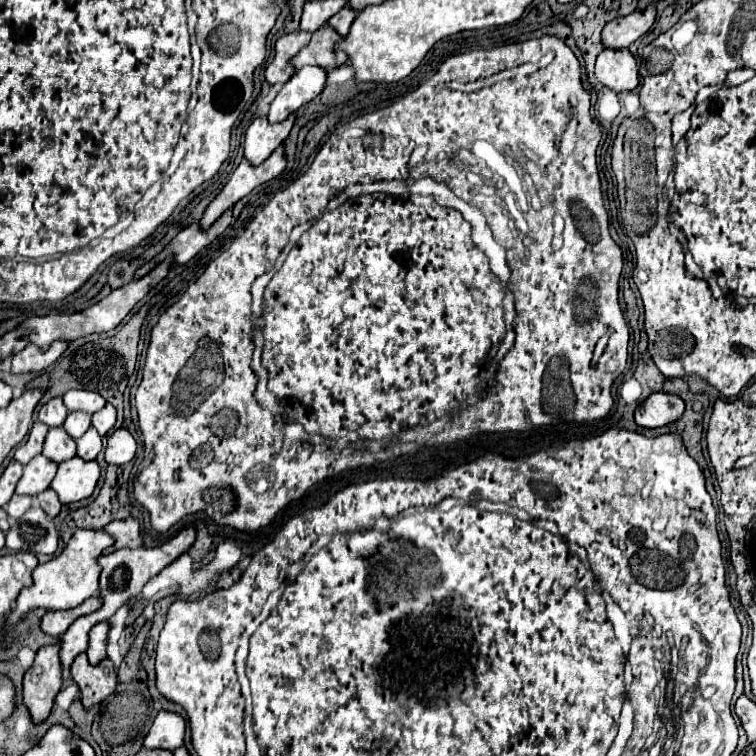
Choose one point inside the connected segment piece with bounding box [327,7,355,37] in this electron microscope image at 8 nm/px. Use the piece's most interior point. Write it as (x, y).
(341, 21)

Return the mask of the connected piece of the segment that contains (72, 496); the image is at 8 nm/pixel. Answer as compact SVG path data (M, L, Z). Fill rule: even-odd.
M71 457L59 463L59 471L51 483L51 489L59 495L61 503L73 503L87 499L99 479L97 461L85 461L81 457Z

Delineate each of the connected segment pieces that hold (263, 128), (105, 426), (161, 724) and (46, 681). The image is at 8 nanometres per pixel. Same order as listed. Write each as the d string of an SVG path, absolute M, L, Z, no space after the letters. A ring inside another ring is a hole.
M295 115L287 117L281 123L271 125L265 117L257 117L245 133L245 159L251 165L263 163L289 135Z
M107 403L101 411L93 413L93 425L99 431L99 435L109 433L113 429L115 421L117 421L117 411L115 411L115 407L111 403Z
M161 709L159 715L155 717L155 721L153 721L143 745L147 749L169 749L169 751L175 751L177 747L183 745L185 727L187 727L187 723L185 723L185 719L179 713Z
M59 643L41 647L33 665L23 677L23 703L29 707L33 719L41 723L51 713L55 695L63 687L63 669L59 663Z

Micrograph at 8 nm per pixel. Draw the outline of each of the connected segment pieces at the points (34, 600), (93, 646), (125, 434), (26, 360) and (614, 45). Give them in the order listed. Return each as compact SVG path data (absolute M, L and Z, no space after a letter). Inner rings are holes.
M85 529L75 531L75 535L65 545L61 555L53 557L47 563L37 565L37 569L33 571L33 585L19 593L15 609L5 619L3 637L7 637L15 629L15 625L33 609L47 609L47 611L73 609L79 603L83 603L85 599L97 595L97 591L99 591L99 583L97 583L99 581L99 565L95 563L95 559L103 553L105 547L111 547L111 545L113 545L113 539L105 531L85 531Z
M101 621L89 631L89 663L97 665L101 659L107 657L107 633L109 633L109 623Z
M117 429L107 439L105 461L111 465L123 465L135 457L135 451L137 451L137 443L135 443L133 435L127 429Z
M55 341L47 351L41 351L35 345L27 345L23 351L11 355L11 373L31 373L31 371L43 371L51 363L55 363L61 353L65 351L67 343Z
M649 5L645 11L633 11L631 15L609 21L603 27L601 43L605 49L627 49L641 35L645 35L655 23L655 5Z

